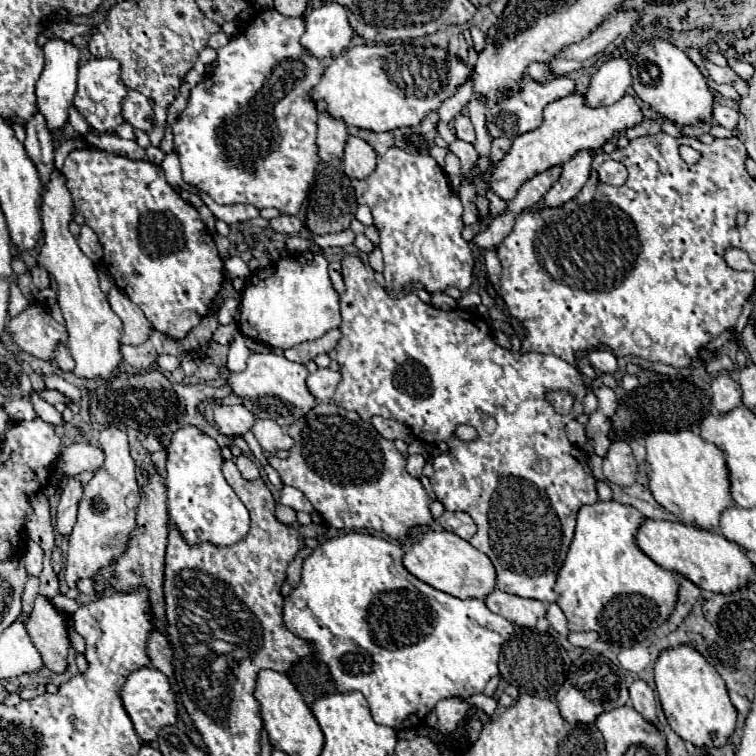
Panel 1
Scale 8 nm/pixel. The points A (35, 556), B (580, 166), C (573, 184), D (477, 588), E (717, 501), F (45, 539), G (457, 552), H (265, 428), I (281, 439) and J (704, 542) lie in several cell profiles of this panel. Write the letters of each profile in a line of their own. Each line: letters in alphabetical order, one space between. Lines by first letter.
A
B C
D G
E
F
H I
J

